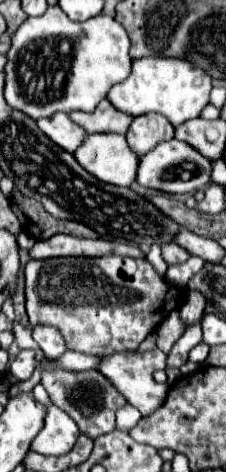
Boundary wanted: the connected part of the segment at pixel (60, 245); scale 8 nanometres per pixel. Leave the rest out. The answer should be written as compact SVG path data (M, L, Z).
M54 235L52 239L36 241L30 251L32 259L50 259L50 257L102 257L116 253L122 257L142 259L144 253L136 245L124 245L106 239L80 239L72 235Z

